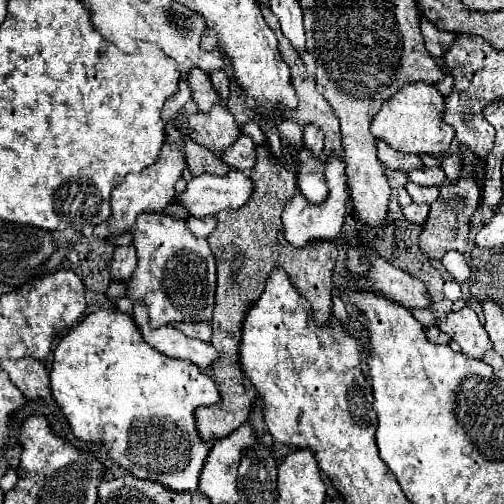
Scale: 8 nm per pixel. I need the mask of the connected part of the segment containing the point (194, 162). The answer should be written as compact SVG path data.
M191 139L185 141L185 157L187 157L187 167L193 177L203 175L203 173L225 175L229 171L229 165L225 165L215 153L211 153L207 147Z

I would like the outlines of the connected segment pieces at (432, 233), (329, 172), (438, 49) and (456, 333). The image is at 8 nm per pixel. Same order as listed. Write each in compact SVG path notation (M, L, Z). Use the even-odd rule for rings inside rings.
M459 177L455 183L445 183L441 187L439 199L431 205L427 223L423 227L423 233L419 237L419 245L427 257L441 259L449 249L455 249L459 253L465 253L468 248L469 221L471 215L479 207L479 181L475 177Z
M327 157L323 161L325 165L325 181L329 187L329 195L327 201L323 201L323 205L311 205L311 201L307 203L307 199L297 191L289 201L285 201L285 209L283 209L283 229L285 229L285 237L291 245L295 247L303 247L309 241L315 239L329 239L335 241L341 235L341 225L343 225L343 215L345 215L345 203L349 199L347 189L345 189L345 165L339 157Z
M421 17L421 33L425 37L425 47L433 57L441 57L445 49L451 47L451 41L457 37L457 33L449 33L449 31L439 31L429 19Z
M463 307L461 311L449 311L445 321L439 321L437 327L451 335L451 339L461 347L461 353L467 357L479 359L485 351L491 349L487 331L479 323L477 313L469 307Z

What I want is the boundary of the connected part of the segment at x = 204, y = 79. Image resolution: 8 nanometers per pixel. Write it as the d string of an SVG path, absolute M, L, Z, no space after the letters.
M189 69L187 71L187 83L191 89L191 97L197 103L199 111L207 113L215 103L219 103L219 95L211 87L211 79L201 69Z

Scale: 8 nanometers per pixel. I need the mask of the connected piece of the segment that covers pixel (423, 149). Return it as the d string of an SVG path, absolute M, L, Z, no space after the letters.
M409 83L399 93L395 93L381 111L371 121L371 133L385 141L389 147L403 151L403 153L429 153L429 155L441 155L447 153L451 141L453 141L453 129L451 125L443 123L443 109L445 109L445 97L439 93L439 89L431 83Z

